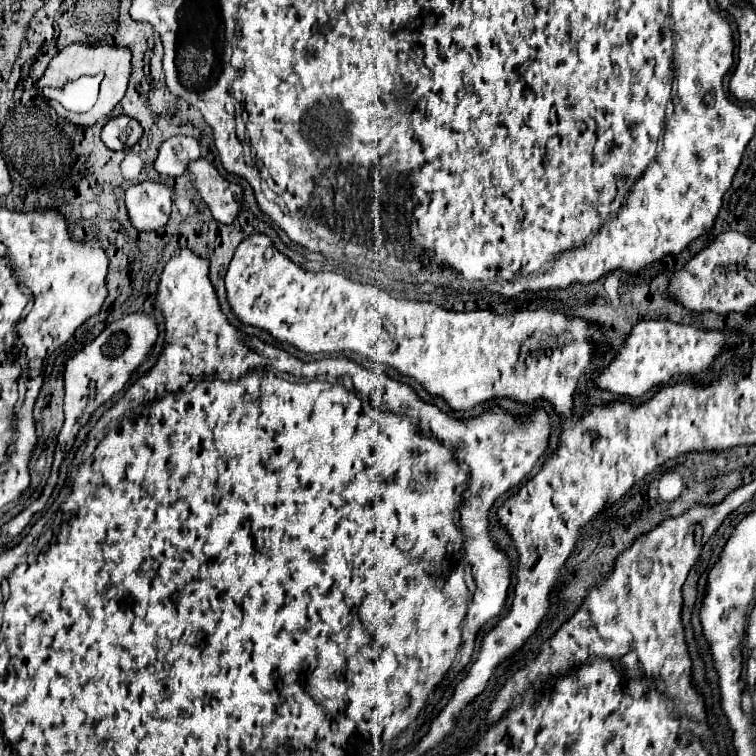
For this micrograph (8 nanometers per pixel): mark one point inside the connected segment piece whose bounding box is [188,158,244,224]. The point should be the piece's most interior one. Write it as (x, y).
(224, 198)

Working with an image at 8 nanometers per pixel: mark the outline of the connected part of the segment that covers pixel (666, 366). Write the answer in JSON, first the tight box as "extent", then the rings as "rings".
{"extent":[596,320,734,398],"rings":[[[644,320],[632,328],[624,346],[616,352],[614,362],[600,374],[596,384],[620,398],[638,398],[656,384],[668,384],[678,374],[700,378],[712,368],[724,346],[732,348],[734,344],[722,332],[696,330],[670,320]]]}

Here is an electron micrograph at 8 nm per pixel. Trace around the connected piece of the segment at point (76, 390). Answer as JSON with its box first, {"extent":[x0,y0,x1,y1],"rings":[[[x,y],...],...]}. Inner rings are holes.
{"extent":[2,312,158,539],"rings":[[[134,312],[134,314],[126,314],[118,322],[108,324],[92,342],[88,342],[80,352],[76,352],[66,362],[66,372],[64,372],[64,392],[66,392],[66,396],[64,396],[64,414],[66,414],[66,420],[64,420],[64,426],[58,434],[58,444],[56,444],[48,484],[46,484],[42,496],[38,498],[38,502],[34,502],[28,510],[19,513],[2,526],[3,531],[7,530],[7,539],[19,535],[22,528],[30,522],[30,518],[46,506],[46,500],[48,500],[50,492],[54,490],[54,486],[58,482],[60,464],[62,464],[64,456],[70,452],[70,448],[74,446],[78,430],[88,424],[90,416],[94,414],[96,408],[102,406],[102,402],[110,400],[114,394],[118,394],[126,386],[130,376],[138,370],[138,366],[152,352],[156,340],[158,340],[158,322],[156,322],[156,318],[146,314],[146,312]],[[90,394],[94,394],[94,398],[90,398]]]}

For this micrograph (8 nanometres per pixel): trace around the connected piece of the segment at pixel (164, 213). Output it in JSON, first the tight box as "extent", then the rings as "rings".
{"extent":[126,180,174,230],"rings":[[[140,180],[126,190],[126,208],[136,230],[160,230],[172,210],[174,188],[160,180]]]}

